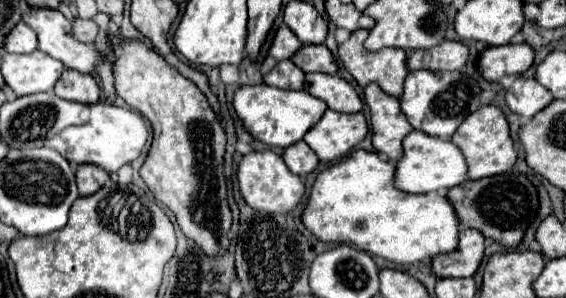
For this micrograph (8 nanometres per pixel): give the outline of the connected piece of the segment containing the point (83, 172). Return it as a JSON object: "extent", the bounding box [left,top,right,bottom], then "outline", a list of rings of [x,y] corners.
{"extent":[77,164,109,196],"outline":[[[95,164],[77,166],[77,186],[79,186],[81,196],[89,196],[97,192],[97,188],[101,188],[107,182],[107,178],[109,174],[103,168],[97,168]]]}

